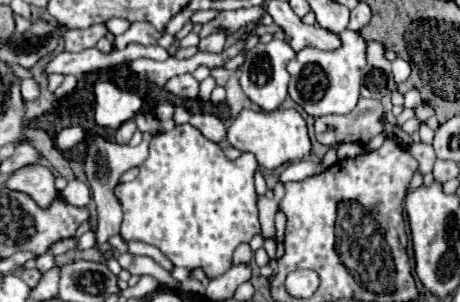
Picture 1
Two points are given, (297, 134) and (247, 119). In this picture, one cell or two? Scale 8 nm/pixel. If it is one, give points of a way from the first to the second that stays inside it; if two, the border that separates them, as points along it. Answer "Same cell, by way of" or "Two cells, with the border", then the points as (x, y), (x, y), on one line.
Same cell, by way of (272, 124)

